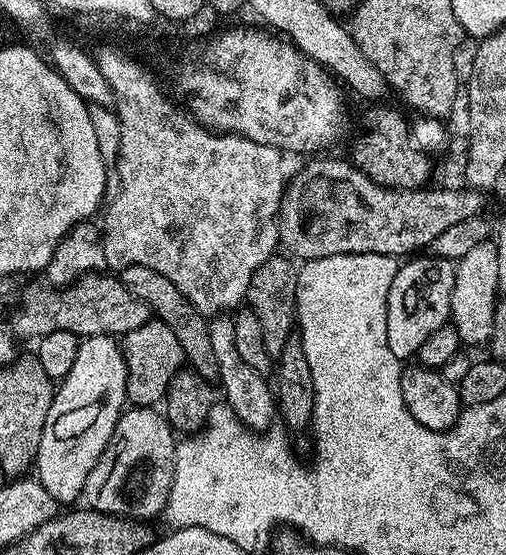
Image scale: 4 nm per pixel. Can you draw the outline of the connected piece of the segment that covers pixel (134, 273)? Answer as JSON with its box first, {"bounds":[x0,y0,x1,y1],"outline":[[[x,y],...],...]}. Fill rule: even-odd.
{"bounds":[117,264,219,379],"outline":[[[145,264],[126,266],[124,270],[118,271],[117,276],[121,280],[121,284],[125,284],[125,288],[129,288],[129,292],[133,292],[133,296],[137,296],[137,300],[145,300],[145,304],[149,304],[151,313],[156,319],[173,330],[190,369],[194,370],[196,374],[200,374],[202,378],[218,379],[219,369],[217,360],[213,356],[213,344],[209,344],[208,319],[199,314],[197,308],[193,308],[189,304],[187,297],[173,284],[173,280],[161,276],[161,272],[153,272],[153,268],[145,268]]]}

